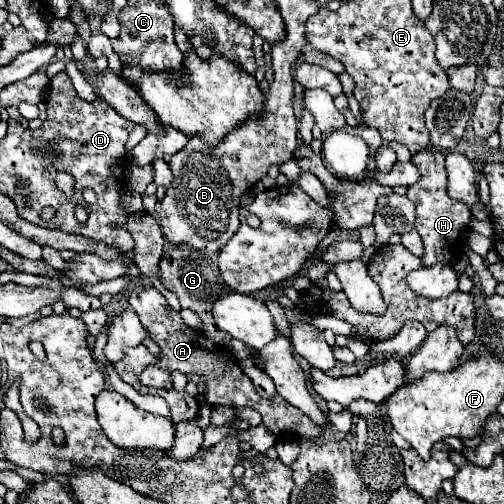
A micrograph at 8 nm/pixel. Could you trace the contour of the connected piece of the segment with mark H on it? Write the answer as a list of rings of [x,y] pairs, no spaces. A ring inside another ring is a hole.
[[[428,148],[412,156],[412,164],[420,170],[420,180],[408,188],[408,198],[416,202],[416,230],[424,242],[422,266],[434,264],[452,264],[456,256],[464,250],[464,236],[468,234],[468,224],[472,214],[468,212],[468,204],[452,200],[448,196],[448,178],[444,166],[444,154],[436,148]]]

